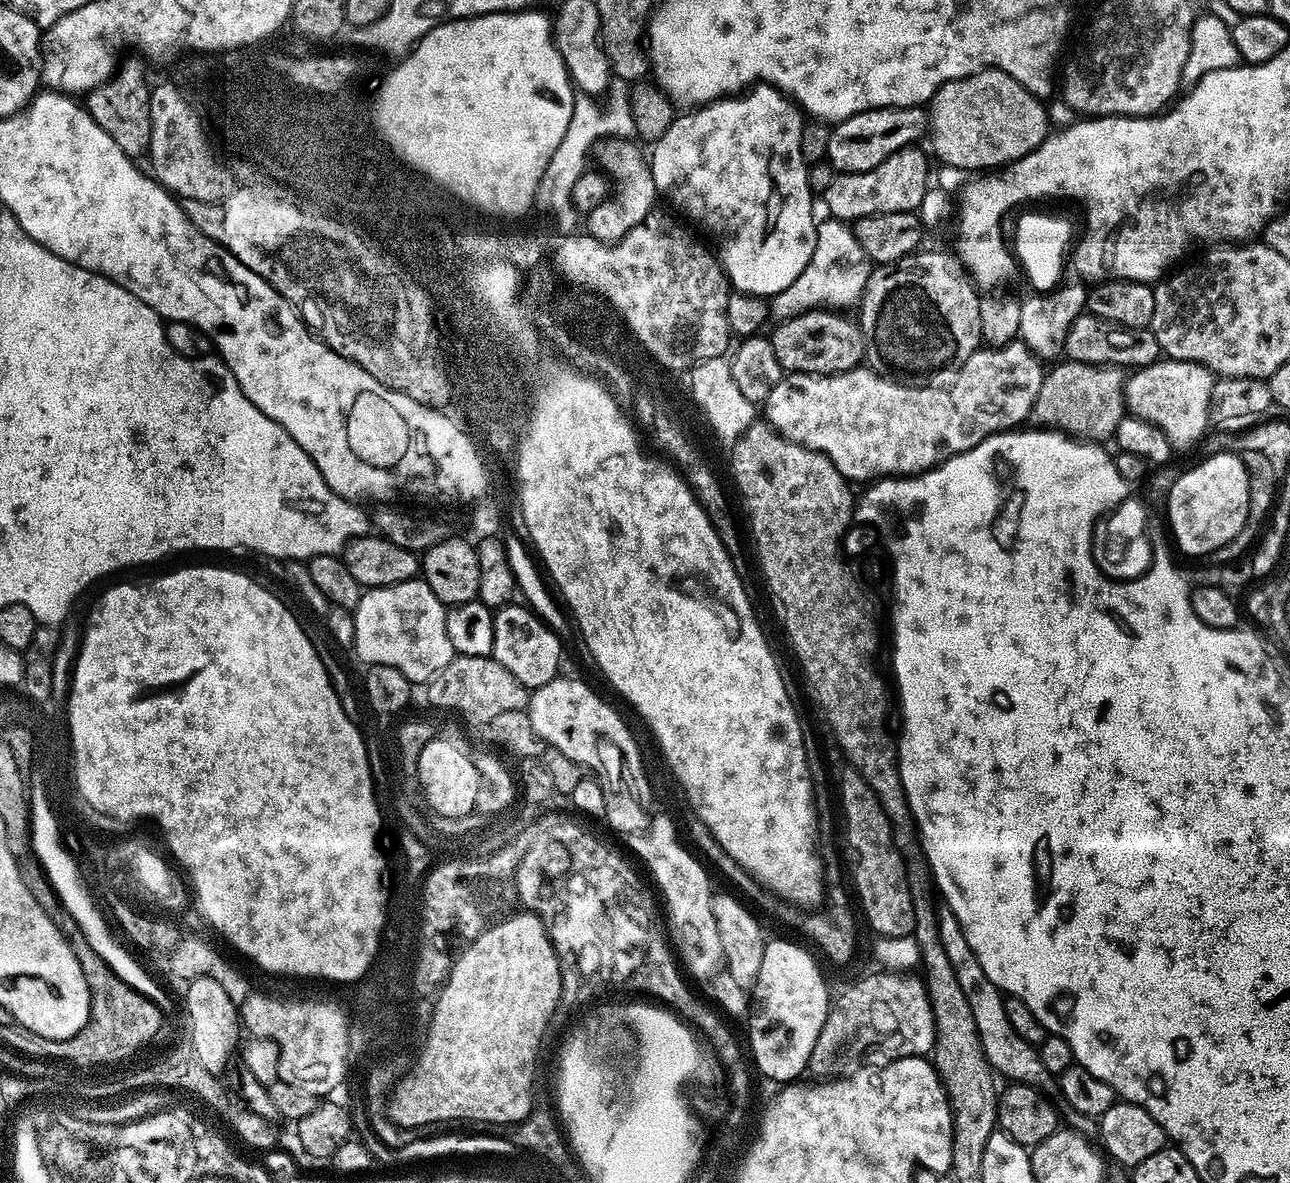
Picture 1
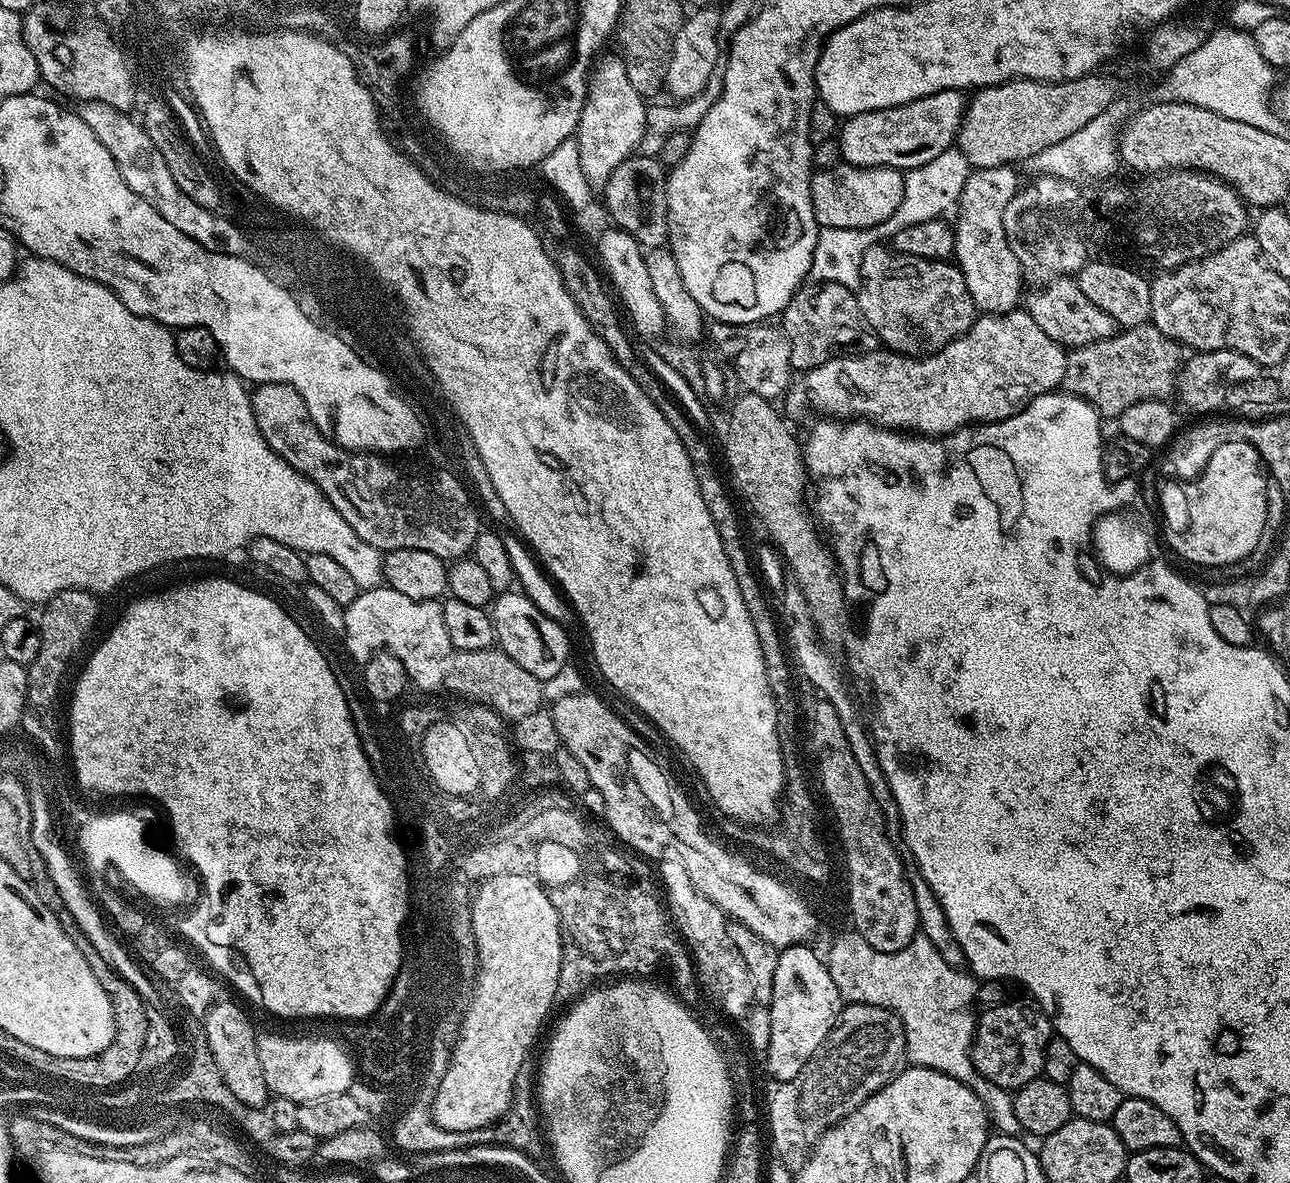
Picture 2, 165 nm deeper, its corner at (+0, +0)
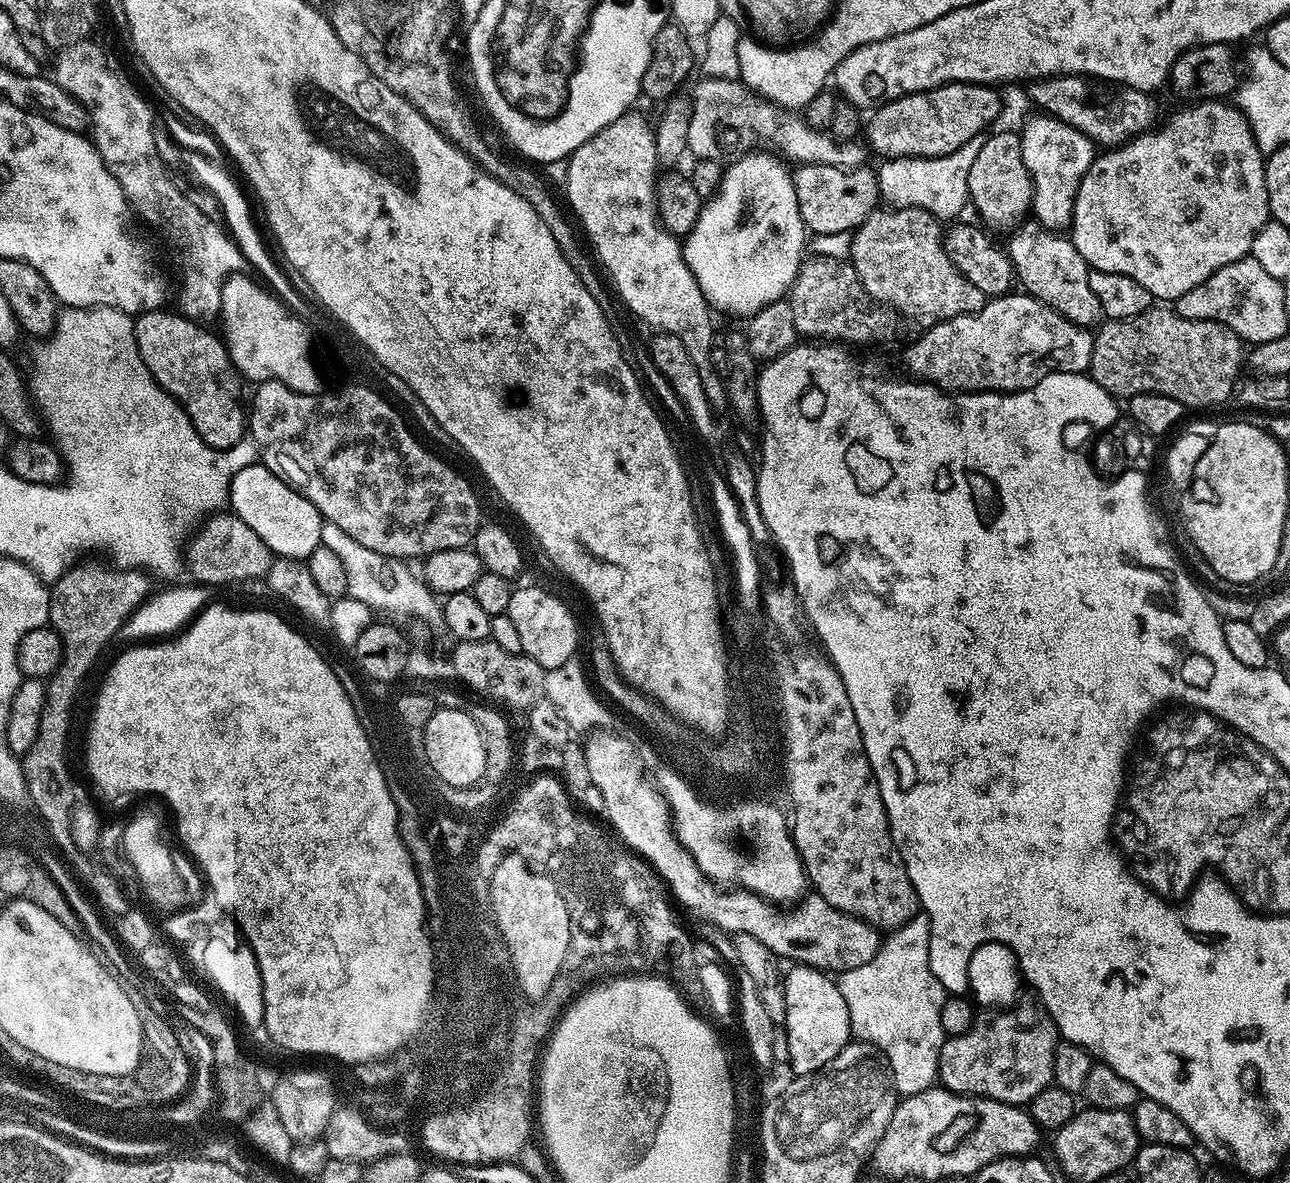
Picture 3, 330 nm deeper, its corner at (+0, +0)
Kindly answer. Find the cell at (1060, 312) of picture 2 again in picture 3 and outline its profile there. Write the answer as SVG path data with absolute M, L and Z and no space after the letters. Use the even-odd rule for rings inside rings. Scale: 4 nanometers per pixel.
M1028 222L1015 229L1007 240L1006 251L1012 259L1015 279L1027 295L1050 306L1079 328L1091 329L1105 319L1098 297L1090 290L1089 266L1067 235Z

